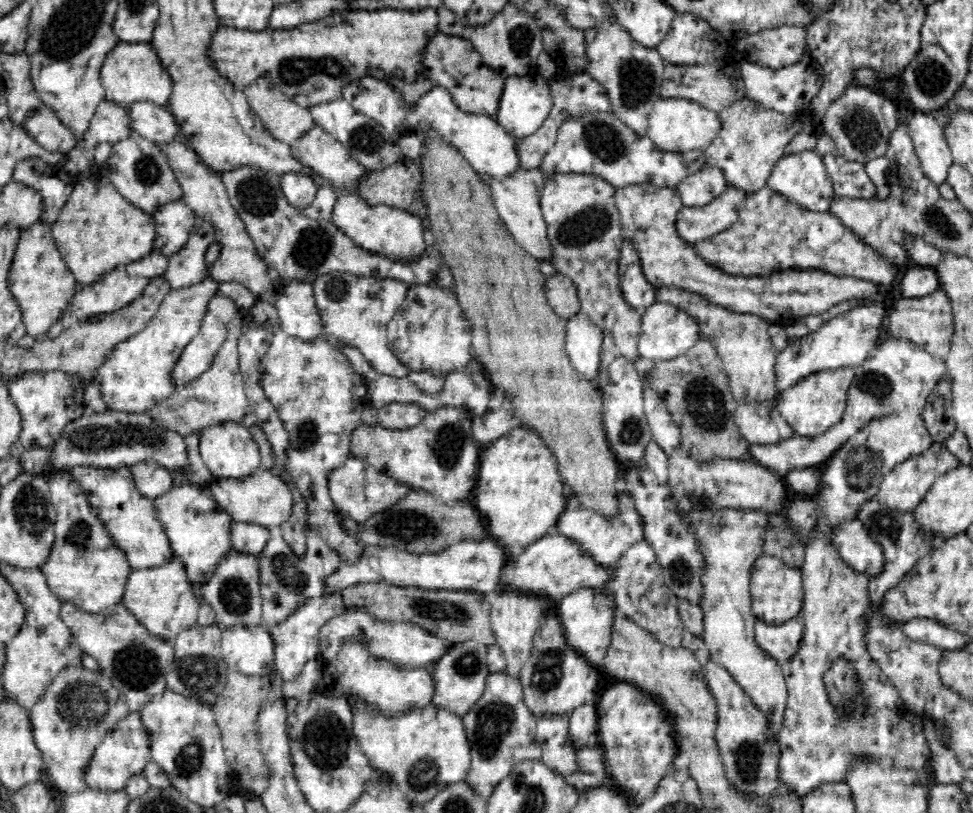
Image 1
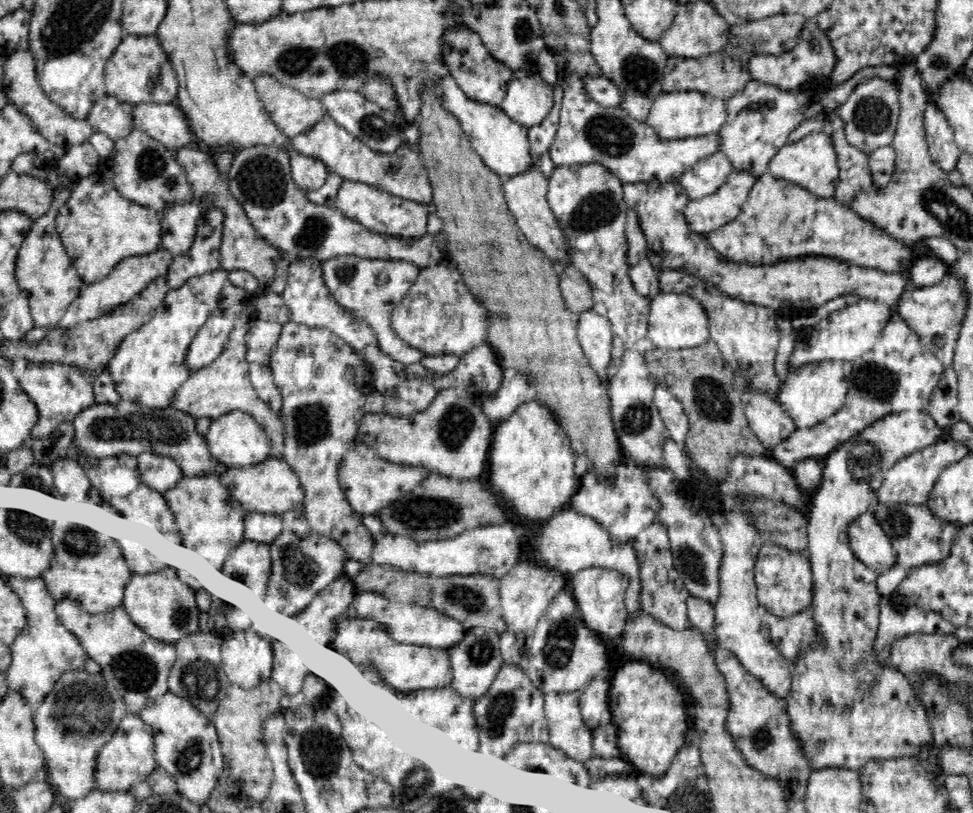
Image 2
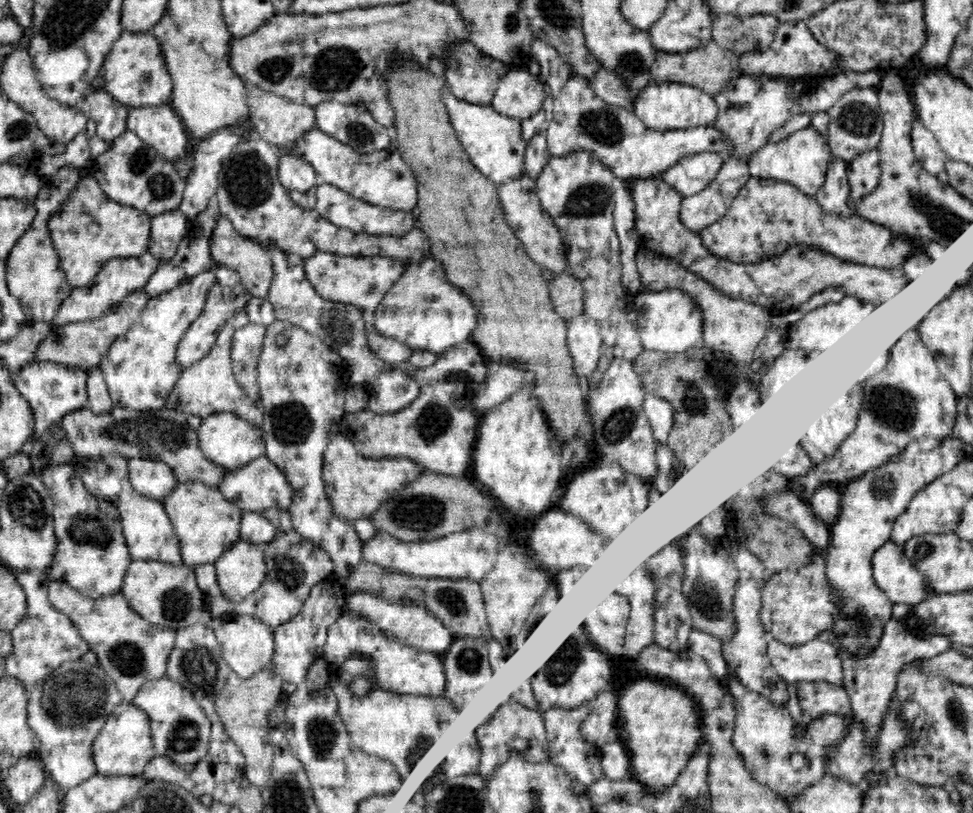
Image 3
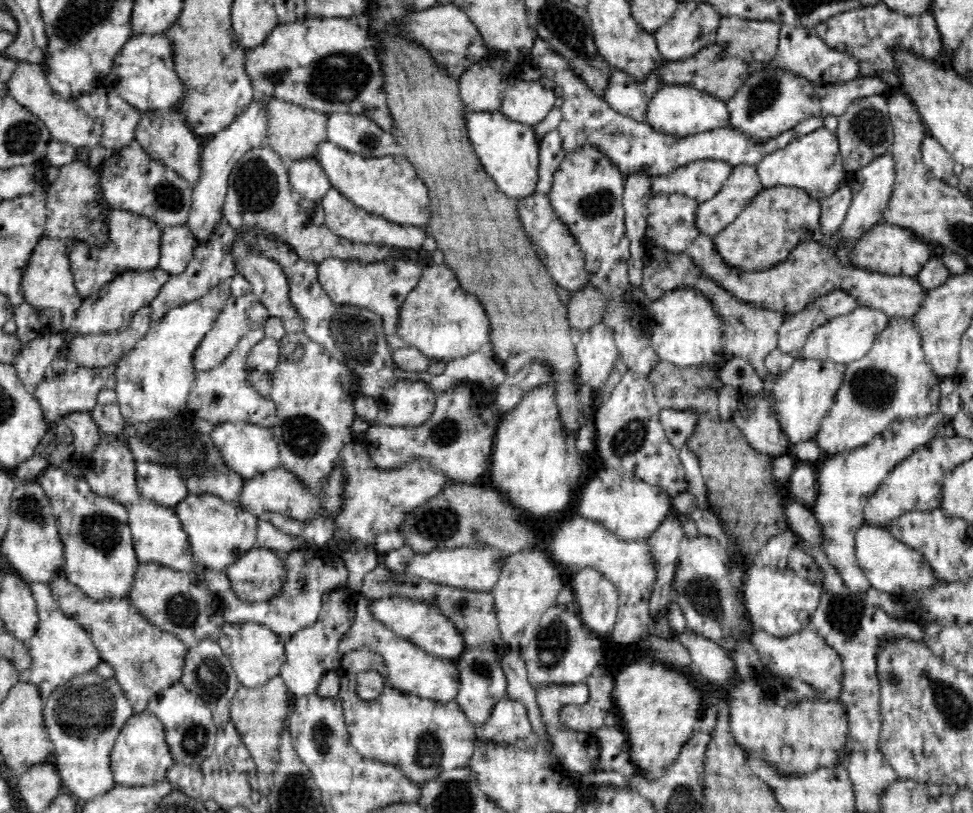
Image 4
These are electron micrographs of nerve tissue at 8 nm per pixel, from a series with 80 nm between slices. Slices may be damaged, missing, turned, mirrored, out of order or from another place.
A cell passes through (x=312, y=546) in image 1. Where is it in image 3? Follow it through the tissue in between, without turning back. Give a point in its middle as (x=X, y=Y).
(x=294, y=565)

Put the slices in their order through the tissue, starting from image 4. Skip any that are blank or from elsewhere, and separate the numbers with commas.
4, 3, 2, 1

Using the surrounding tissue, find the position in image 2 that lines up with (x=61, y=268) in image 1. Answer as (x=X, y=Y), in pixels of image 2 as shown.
(x=65, y=261)

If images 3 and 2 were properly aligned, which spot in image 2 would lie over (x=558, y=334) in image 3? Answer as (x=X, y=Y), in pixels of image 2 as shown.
(x=574, y=332)

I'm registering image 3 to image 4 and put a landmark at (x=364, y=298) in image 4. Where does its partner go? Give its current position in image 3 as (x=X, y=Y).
(x=351, y=285)

